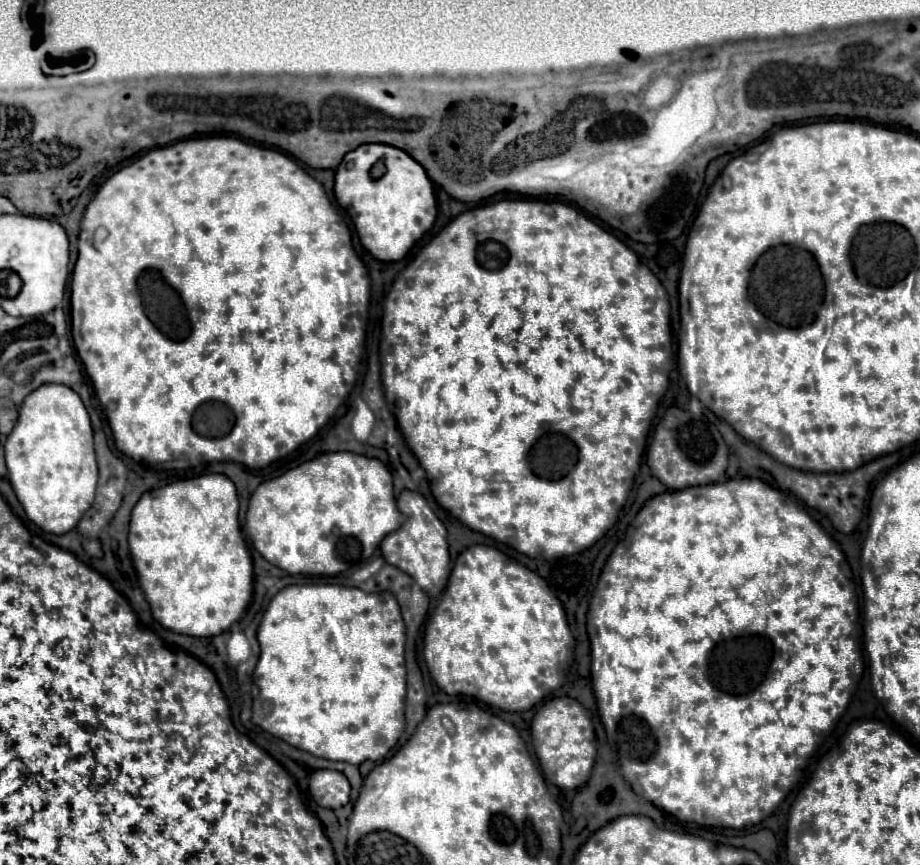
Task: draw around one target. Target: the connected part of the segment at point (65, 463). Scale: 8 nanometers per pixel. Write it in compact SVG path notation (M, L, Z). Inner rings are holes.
M43 383L19 407L19 419L5 443L9 481L27 517L47 533L71 531L91 507L97 487L93 429L81 397L67 385Z

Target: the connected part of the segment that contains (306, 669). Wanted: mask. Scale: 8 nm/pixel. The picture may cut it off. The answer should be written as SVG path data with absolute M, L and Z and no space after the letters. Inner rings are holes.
M289 585L281 589L269 603L259 629L257 629L257 641L261 645L261 655L259 655L259 667L253 671L253 683L259 689L257 699L253 701L253 717L251 721L265 729L267 733L287 741L289 745L297 745L303 751L309 751L315 757L325 757L331 761L347 761L353 765L361 765L363 761L381 761L389 749L397 743L405 719L403 719L403 709L405 709L405 625L401 617L401 609L397 599L387 593L387 599L383 595L375 593L365 593L355 587L343 587L343 585Z

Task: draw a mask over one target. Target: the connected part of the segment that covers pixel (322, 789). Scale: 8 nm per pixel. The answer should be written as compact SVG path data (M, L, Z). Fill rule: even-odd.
M315 771L309 781L309 793L319 807L339 809L349 803L349 781L339 771Z

